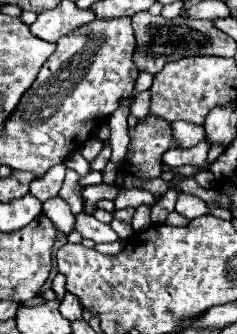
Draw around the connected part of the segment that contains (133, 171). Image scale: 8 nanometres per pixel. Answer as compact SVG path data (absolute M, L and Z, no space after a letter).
M149 114L147 118L139 120L139 124L135 128L129 128L129 138L131 138L131 142L129 142L125 160L121 164L121 170L135 178L145 178L145 180L159 178L163 174L163 160L161 160L163 152L177 148L175 140L171 140L171 122L167 122L155 114Z

